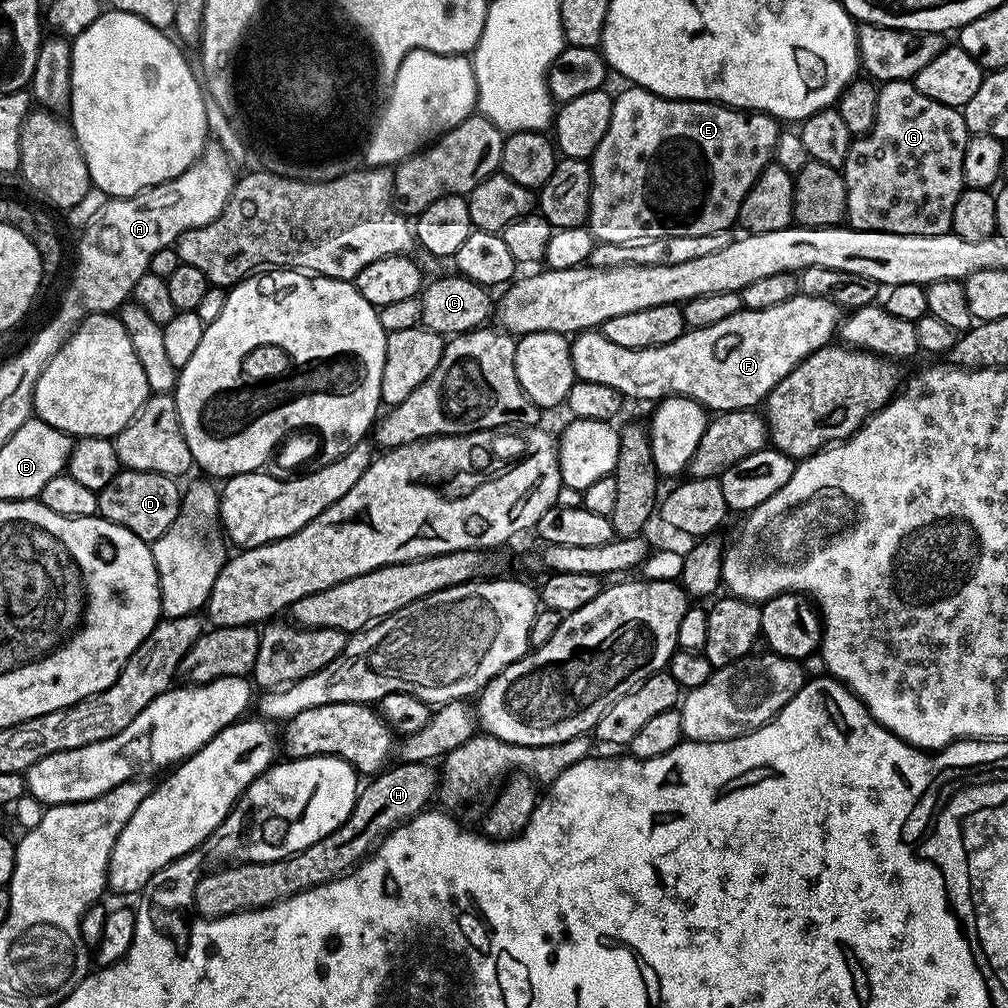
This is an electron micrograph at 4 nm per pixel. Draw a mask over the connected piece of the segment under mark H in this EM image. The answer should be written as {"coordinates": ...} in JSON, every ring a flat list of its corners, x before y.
{"coordinates":[[400,762,397,765,397,768,389,766,383,772,373,775,369,779,372,781,368,785,365,783,359,789,356,805,353,806,353,810,344,824,301,852,284,857,280,861,266,862,265,864,233,863,231,866,224,866,228,868,222,869,221,872,212,872,209,876,202,877,200,881,197,879,194,884,195,911,205,918,211,918,213,916,228,916,231,912,242,912,249,908,265,908,280,900,290,898,294,894,305,892,307,888,313,888,319,884,329,884,337,876,351,872,389,832,393,832,399,824,413,820,419,812,425,811,431,805,428,803,434,800,437,795,438,779,436,780,437,765,435,763,406,764]]}

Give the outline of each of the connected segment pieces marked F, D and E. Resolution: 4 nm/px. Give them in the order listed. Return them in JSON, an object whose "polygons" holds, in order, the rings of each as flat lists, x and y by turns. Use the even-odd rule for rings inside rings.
{"polygons":[[[797,294,782,306,770,306,770,310,741,310,713,325,704,328,689,327,674,342,653,348,627,348,618,346,606,338,603,330,577,332,571,337,572,361,577,380,598,382,602,386,614,386,621,396,632,400,659,402,669,396,685,396,701,408,713,413,733,412,743,408,755,409,767,401,768,395,794,370,796,365,819,348,833,343,842,323,842,309,826,298,814,298]],[[122,470,102,491,96,493,96,497,96,511,103,520,114,522,130,530,130,534,151,542,162,538,162,534,170,530,174,518,178,518,182,488,173,477,166,474,154,474,146,470]],[[624,86,619,93,615,93,612,101,612,109,610,110,610,126,606,126,606,134,602,134,602,142,598,142,598,146,592,151,590,163,592,166,592,189,590,190,590,210,588,211,588,223,586,225,589,232,592,233,593,241,602,244,635,244,642,240,665,240,671,236,681,236,682,234,714,234,718,230,729,230,737,223,740,215,740,207,746,198,746,194,754,186,754,182,762,174,762,170,766,165,773,163,776,155,776,143,782,131,781,125,776,117,769,116,767,112,750,112,739,108,730,108,727,104,717,104,710,100,671,100,669,96,659,96,653,92,648,92,645,88,637,88,635,86]]]}

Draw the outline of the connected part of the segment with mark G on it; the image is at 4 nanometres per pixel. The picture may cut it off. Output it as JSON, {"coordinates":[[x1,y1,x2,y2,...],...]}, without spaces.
{"coordinates":[[885,81,879,89,878,114,874,114,874,126,865,136,857,136,853,139,850,154,846,154,846,162,842,169,848,191,847,223,858,230,874,230,890,234,942,234,952,231,954,202,958,202,960,193,966,187,964,183,964,159,966,158,966,146,970,139,970,133,964,121,963,111,959,108,946,106,942,102,934,102,934,98,927,98,921,91,917,90,913,81]]}

